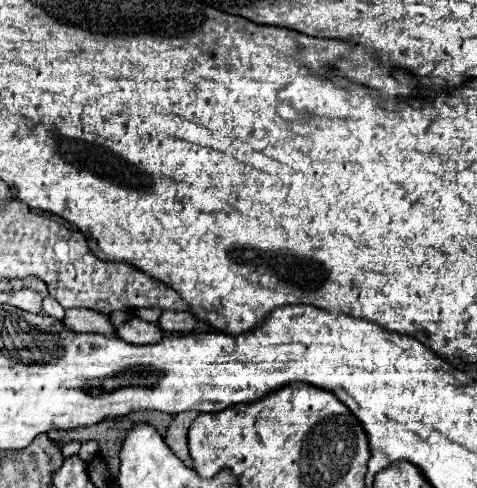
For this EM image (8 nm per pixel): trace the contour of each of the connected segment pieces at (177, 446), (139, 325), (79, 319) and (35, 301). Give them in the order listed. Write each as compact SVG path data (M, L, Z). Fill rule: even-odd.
M181 412L175 416L171 428L167 430L167 446L173 450L173 454L183 460L185 466L193 468L193 460L191 460L191 454L189 454L189 448L187 448L187 432L189 432L189 426L191 422L197 418L195 412Z
M131 318L121 328L117 328L117 336L129 344L155 344L163 338L163 332L157 324L145 322L141 318Z
M85 308L67 310L63 322L67 324L67 328L73 328L75 332L99 332L105 336L115 336L115 330L109 322L109 316L99 314L99 312L91 312Z
M31 288L9 292L3 296L3 302L11 304L15 308L23 308L27 312L41 312L41 296Z

